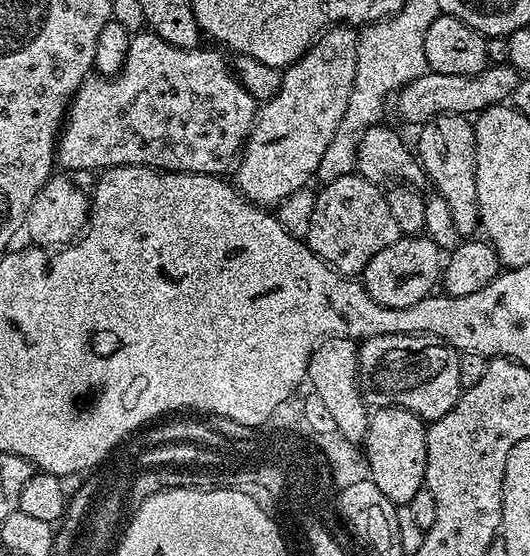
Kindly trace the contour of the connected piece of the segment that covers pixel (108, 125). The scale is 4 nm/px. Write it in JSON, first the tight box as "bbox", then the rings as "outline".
{"bbox":[57,31,260,174],"outline":[[[149,31],[133,34],[128,59],[116,76],[107,79],[91,75],[79,84],[60,131],[57,164],[66,169],[97,171],[118,165],[142,165],[168,173],[229,174],[246,146],[246,134],[252,131],[260,105],[238,82],[231,62],[214,49],[181,49]]]}

